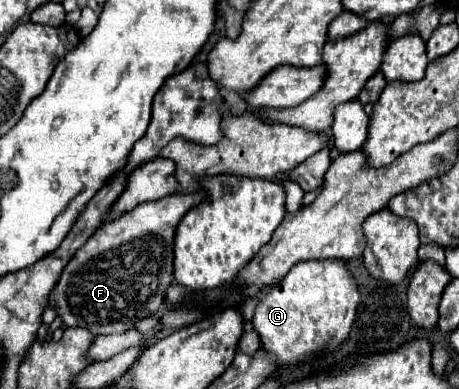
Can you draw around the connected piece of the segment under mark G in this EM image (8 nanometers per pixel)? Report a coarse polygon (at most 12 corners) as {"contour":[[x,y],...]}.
{"contour":[[302,261],[260,299],[254,329],[280,367],[350,333],[346,261]]}

